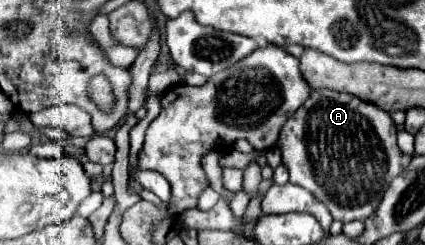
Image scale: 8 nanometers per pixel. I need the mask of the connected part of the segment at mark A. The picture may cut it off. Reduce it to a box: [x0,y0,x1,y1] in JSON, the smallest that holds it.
[277,90,409,220]

